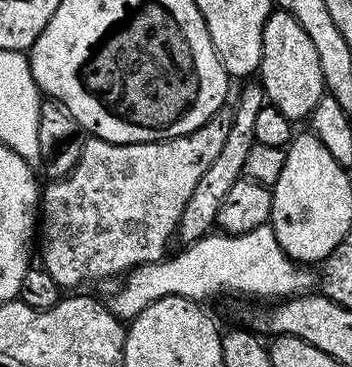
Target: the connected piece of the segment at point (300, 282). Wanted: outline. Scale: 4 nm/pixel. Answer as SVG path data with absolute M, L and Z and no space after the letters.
M268 224L241 234L209 232L180 249L184 250L178 251L173 258L168 256L158 262L147 262L128 271L128 302L118 309L121 319L135 318L151 302L166 296L205 300L219 294L249 294L252 300L279 300L311 291L314 286L313 271L311 274L308 271L311 269L301 268L293 262Z

